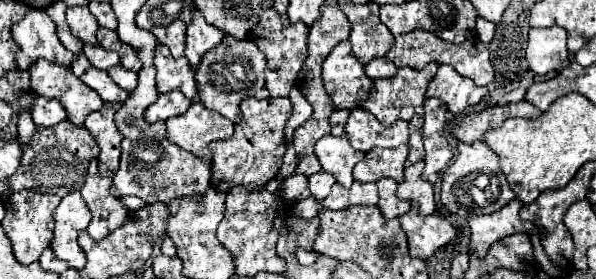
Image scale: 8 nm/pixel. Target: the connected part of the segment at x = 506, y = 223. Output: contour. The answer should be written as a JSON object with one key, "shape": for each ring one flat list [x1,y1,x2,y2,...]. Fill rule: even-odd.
{"shape":[[516,199,510,205,506,205,506,209,500,209,494,215,482,215,482,217,470,215,468,225,470,225,472,235,470,235,468,253,482,259,482,257,486,257,492,243,496,243,508,235,528,233,528,231,538,233,538,229,530,221,522,221,518,217,520,207,522,207,522,201]]}

